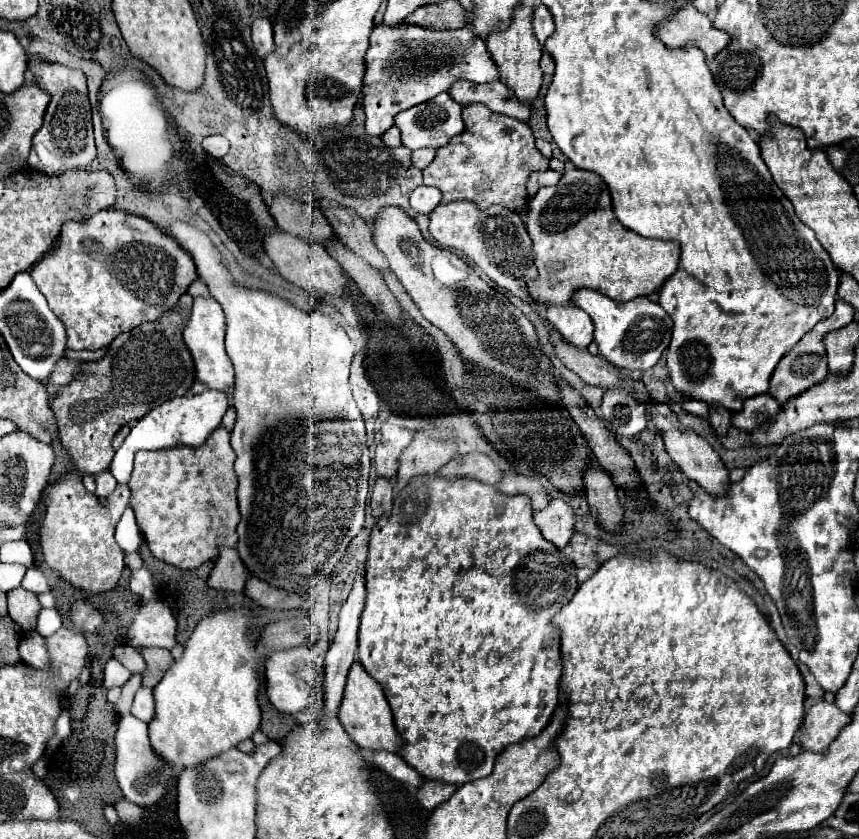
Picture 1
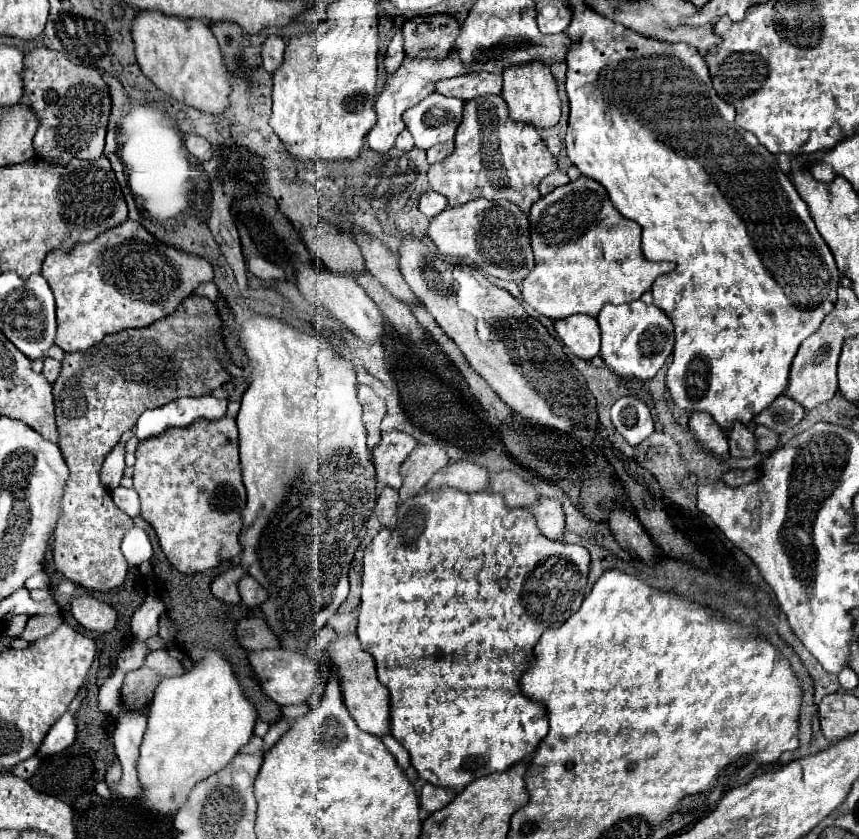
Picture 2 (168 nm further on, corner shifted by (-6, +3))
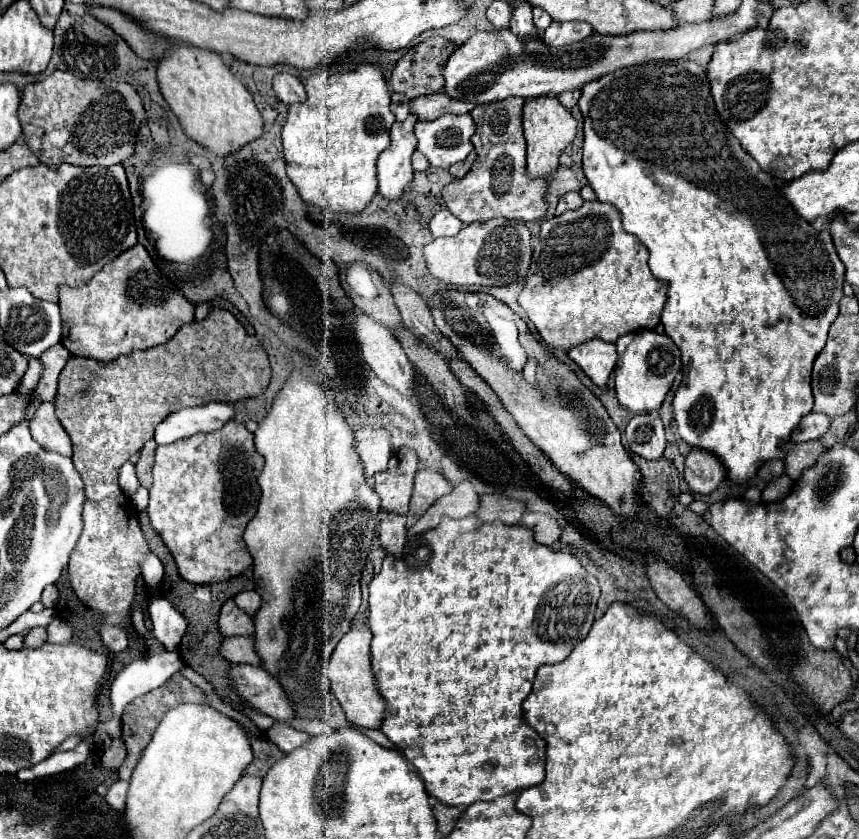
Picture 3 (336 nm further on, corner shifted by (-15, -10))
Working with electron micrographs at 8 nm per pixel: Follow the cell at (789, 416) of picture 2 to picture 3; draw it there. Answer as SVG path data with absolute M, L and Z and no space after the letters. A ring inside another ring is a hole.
M811 412L809 416L805 416L805 418L801 420L801 424L799 424L799 428L793 432L791 440L793 440L793 442L809 442L809 440L817 440L817 438L821 438L821 436L827 434L829 422L831 422L829 416Z

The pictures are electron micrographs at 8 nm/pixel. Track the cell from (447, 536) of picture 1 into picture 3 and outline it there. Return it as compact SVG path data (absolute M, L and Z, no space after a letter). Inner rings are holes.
M475 516L465 520L441 520L437 528L425 532L423 536L413 536L407 540L403 556L385 556L381 572L369 584L369 626L373 632L371 656L373 674L377 680L377 690L385 698L385 718L381 732L405 754L405 758L419 770L425 788L431 796L447 806L467 808L477 800L495 800L505 794L515 794L515 790L525 790L537 786L545 778L545 742L537 742L535 730L523 722L521 704L529 696L535 672L543 664L557 664L565 660L571 650L587 636L593 620L595 606L599 598L599 582L591 576L573 554L553 552L551 548L537 544L533 532L523 526L507 524L479 524Z

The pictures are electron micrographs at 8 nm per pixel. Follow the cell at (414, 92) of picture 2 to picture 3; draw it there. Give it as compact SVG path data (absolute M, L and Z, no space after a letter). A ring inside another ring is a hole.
M409 116L403 122L395 122L391 128L391 146L377 160L379 194L383 194L385 200L401 200L409 182L413 180L411 154L417 148L413 134L415 122L415 116Z

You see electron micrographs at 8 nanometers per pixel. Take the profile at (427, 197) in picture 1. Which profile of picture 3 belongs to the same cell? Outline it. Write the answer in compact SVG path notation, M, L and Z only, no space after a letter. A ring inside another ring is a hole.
M449 210L437 212L437 216L429 222L429 230L431 230L433 238L439 238L439 236L457 236L461 228L463 228L461 220L457 216L453 216Z

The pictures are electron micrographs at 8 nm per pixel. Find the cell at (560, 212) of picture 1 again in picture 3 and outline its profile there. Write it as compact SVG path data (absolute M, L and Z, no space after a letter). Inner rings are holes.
M599 200L585 202L583 208L565 212L541 224L541 234L533 248L527 282L517 302L535 324L541 340L555 350L569 352L573 346L585 344L593 338L615 342L623 334L635 332L639 328L655 328L661 320L661 312L667 302L667 284L651 274L647 258L647 248L631 234L623 232L615 208Z

